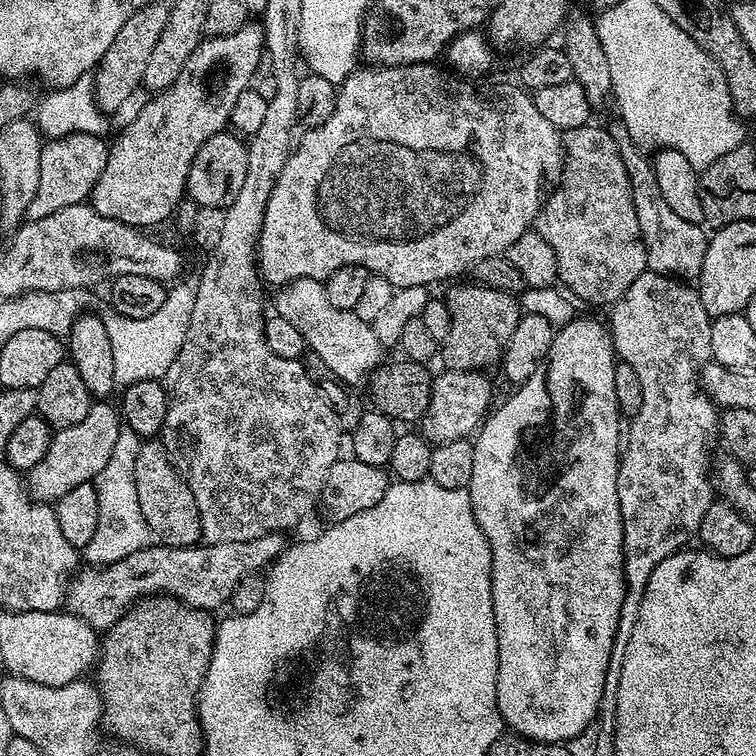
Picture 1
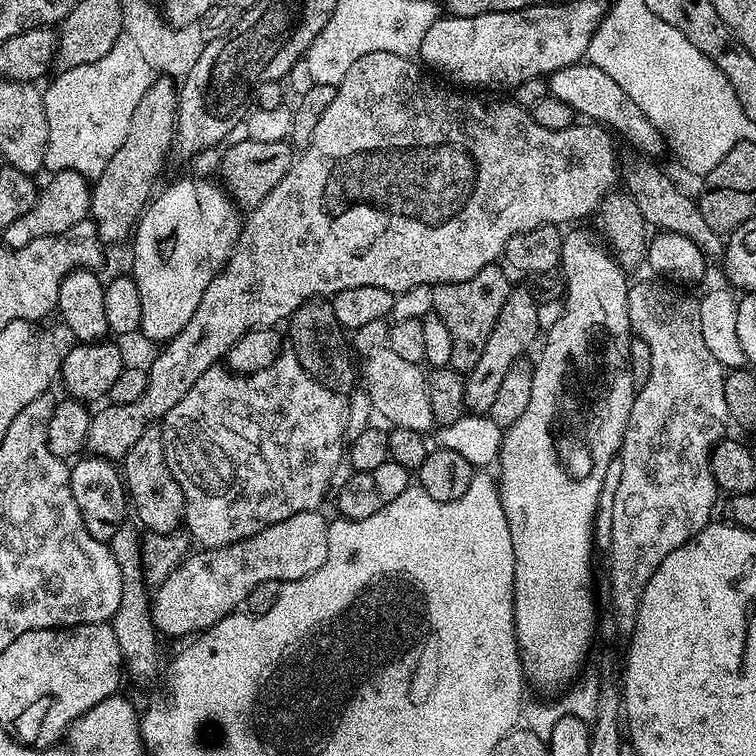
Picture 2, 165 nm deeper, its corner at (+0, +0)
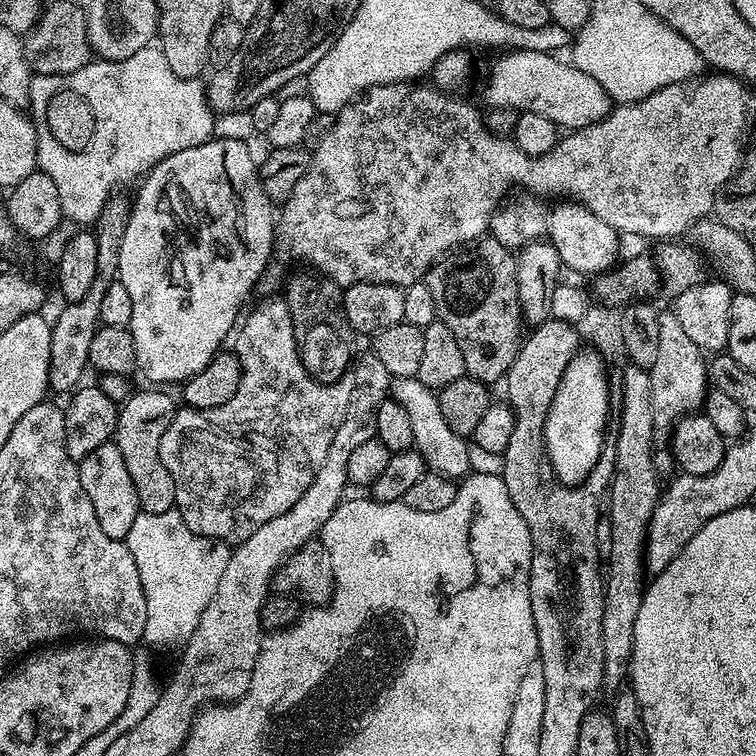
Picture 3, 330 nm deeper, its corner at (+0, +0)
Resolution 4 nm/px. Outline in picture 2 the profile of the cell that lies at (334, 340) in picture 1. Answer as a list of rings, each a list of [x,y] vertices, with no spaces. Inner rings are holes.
[[[379,347],[360,364],[360,386],[373,408],[397,428],[412,429],[421,434],[435,425],[429,402],[427,377],[417,364],[408,363],[387,347]]]

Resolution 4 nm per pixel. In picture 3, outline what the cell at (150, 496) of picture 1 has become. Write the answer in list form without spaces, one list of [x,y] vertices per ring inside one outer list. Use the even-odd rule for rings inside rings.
[[[140,390],[133,391],[131,398],[125,400],[122,407],[116,414],[116,435],[114,437],[114,443],[118,446],[118,450],[122,450],[122,462],[126,462],[126,471],[130,474],[130,482],[134,482],[134,490],[138,494],[138,502],[140,503],[140,510],[142,512],[149,512],[150,514],[162,514],[163,512],[171,512],[176,508],[176,483],[174,478],[170,474],[170,470],[166,470],[166,466],[162,462],[160,457],[160,443],[162,442],[162,434],[166,434],[166,430],[170,426],[170,422],[176,417],[178,411],[178,404],[175,404],[170,397],[167,396],[167,391],[164,390],[152,390],[156,392],[140,392]]]

